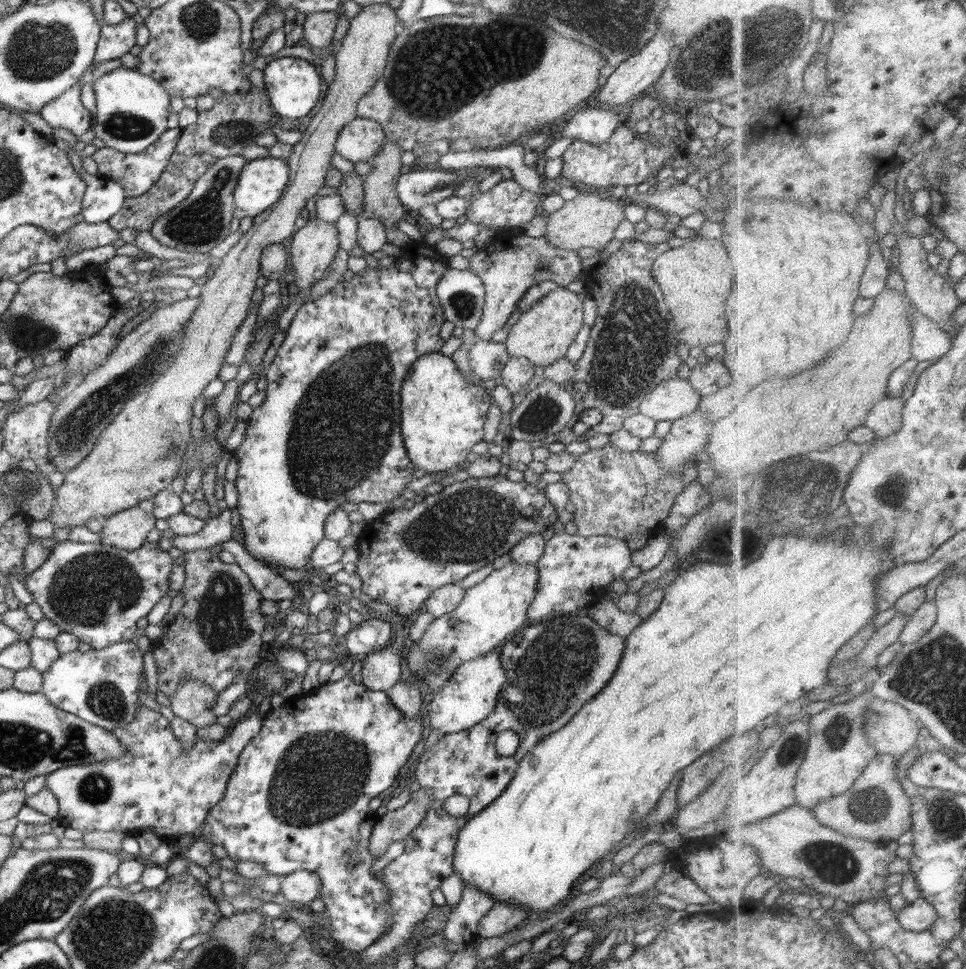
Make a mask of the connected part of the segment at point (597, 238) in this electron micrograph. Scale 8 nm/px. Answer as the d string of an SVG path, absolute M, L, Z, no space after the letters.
M579 193L573 200L565 201L561 210L544 216L547 222L547 231L544 237L552 245L566 250L578 252L580 248L588 246L601 249L614 238L620 222L625 220L625 205L625 199L604 197L598 193Z

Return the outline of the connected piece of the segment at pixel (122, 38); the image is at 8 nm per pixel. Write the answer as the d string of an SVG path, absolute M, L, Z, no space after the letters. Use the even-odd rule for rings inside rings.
M132 17L122 20L122 24L102 24L98 38L94 63L108 62L115 58L127 56L130 48L136 44L137 23Z

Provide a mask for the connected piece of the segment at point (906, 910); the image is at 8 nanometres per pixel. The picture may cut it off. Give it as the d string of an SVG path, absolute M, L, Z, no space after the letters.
M926 897L904 907L898 918L908 931L914 933L930 930L940 918L939 910Z

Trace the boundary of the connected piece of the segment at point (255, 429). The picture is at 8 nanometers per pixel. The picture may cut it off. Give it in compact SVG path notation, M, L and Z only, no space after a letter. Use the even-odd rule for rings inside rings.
M411 240L411 241L410 241L410 243L406 243L406 245L404 245L404 246L402 246L402 248L401 248L401 253L400 253L400 255L399 255L399 256L398 256L398 257L396 257L396 263L394 263L394 264L392 264L392 266L388 266L388 268L386 268L386 267L385 267L385 268L384 268L384 267L382 267L382 269L380 269L380 270L378 270L378 269L376 269L376 270L374 270L374 269L372 269L372 268L371 268L371 267L368 267L368 266L367 266L367 267L366 267L366 268L365 268L365 270L364 270L364 271L360 271L360 272L359 272L359 273L356 273L356 274L355 274L355 275L354 275L354 276L353 276L353 278L352 278L352 279L351 279L351 280L348 280L348 281L342 281L342 282L339 282L339 283L338 283L338 284L337 284L337 285L336 285L336 286L335 286L335 287L334 287L334 288L333 288L333 289L332 289L332 290L330 290L330 292L328 292L328 294L324 294L324 296L322 296L322 298L316 298L316 299L314 299L314 300L308 300L308 302L305 302L305 303L303 303L303 304L302 304L302 306L300 306L300 308L298 308L298 312L296 312L296 314L295 314L295 315L294 315L294 318L293 318L293 319L292 319L292 322L291 322L291 323L290 323L290 326L288 326L288 328L287 328L287 329L286 329L286 330L285 330L285 339L284 339L284 341L283 341L283 342L282 342L282 344L281 344L281 345L280 345L280 347L279 347L279 348L278 348L278 349L277 349L277 351L278 351L278 353L277 353L277 354L276 354L276 357L275 357L275 358L274 358L274 361L273 361L273 362L272 362L272 364L271 364L271 365L270 365L270 366L269 366L269 368L268 368L268 369L266 369L266 370L265 370L265 371L264 371L264 373L263 373L263 375L264 375L264 376L266 376L266 378L267 378L267 388L266 388L266 389L265 389L265 394L266 394L266 397L264 397L264 402L263 402L263 403L262 403L262 405L260 405L260 406L258 406L258 407L256 407L256 408L253 408L253 412L252 412L252 415L251 415L251 416L250 416L250 418L249 418L249 419L248 419L248 420L246 420L246 422L247 422L247 424L248 424L248 427L246 427L246 437L244 437L244 441L242 441L242 443L240 443L240 445L238 445L238 447L236 447L236 449L234 449L234 450L233 450L233 452L232 452L232 455L233 455L233 457L234 457L234 458L236 458L236 460L237 460L237 461L238 461L238 474L237 474L237 478L236 478L236 480L235 480L235 486L236 486L236 490L237 490L237 491L238 491L238 504L237 504L237 506L236 506L236 507L237 507L237 508L238 508L238 511L239 511L239 513L240 513L240 516L241 516L241 524L240 524L240 525L241 525L241 526L242 526L242 529L243 529L243 535L244 535L244 537L243 537L243 539L244 539L244 544L242 544L242 545L243 545L243 546L244 546L244 548L245 548L245 549L246 549L246 550L247 550L247 551L249 551L249 552L250 552L250 555L252 555L252 556L253 556L253 557L254 557L254 559L256 559L256 560L257 560L257 561L260 561L260 562L261 562L261 563L264 563L264 565L265 565L265 566L268 566L268 567L269 567L269 568L271 568L271 570L272 570L272 571L273 571L273 572L274 572L274 573L275 573L275 574L278 574L278 575L279 575L279 576L281 576L281 575L280 575L280 574L279 574L279 573L276 573L276 572L275 572L275 571L274 571L274 570L273 570L273 568L302 568L302 569L309 569L309 568L310 568L310 564L309 564L309 563L310 563L310 556L311 556L311 553L312 553L312 552L313 552L313 551L314 551L314 547L316 547L316 545L318 545L318 543L319 543L319 542L320 542L320 541L322 541L322 539L324 539L324 537L325 537L325 532L324 532L324 527L323 527L323 526L324 526L324 523L326 523L326 517L327 517L327 516L328 516L328 515L329 515L329 514L332 514L332 512L334 512L334 509L338 509L338 507L341 507L341 506L342 506L342 504L343 504L343 503L344 503L344 502L348 502L348 501L350 501L350 502L354 502L354 503L359 503L359 502L372 502L372 504L386 504L386 503L390 503L390 502L392 502L392 500L396 500L396 498L398 498L398 497L399 497L399 496L400 496L400 493L402 493L402 492L403 492L403 490L404 490L404 488L406 488L406 484L408 484L408 482L410 482L410 481L411 481L411 480L412 480L412 479L414 479L414 475L412 475L412 474L414 474L414 470L415 470L415 466L414 466L414 463L412 463L412 460L410 460L410 457L408 457L408 455L407 455L407 452L406 452L406 447L405 447L405 446L404 446L404 445L403 445L403 440L402 440L402 435L401 435L401 418L400 418L400 416L401 416L401 396L400 396L400 393L401 393L401 386L402 386L402 383L403 383L403 382L404 382L404 379L405 379L405 378L406 378L406 375L408 375L408 373L409 373L409 372L410 372L410 369L411 369L411 368L412 368L412 364L413 364L413 363L414 363L414 362L415 362L415 361L416 361L416 360L417 360L417 359L418 359L418 358L419 358L419 357L420 357L420 356L423 356L423 355L424 355L424 354L430 354L430 353L436 353L436 352L440 352L440 350L441 350L441 349L440 349L440 348L442 348L442 345L443 345L443 344L444 344L444 343L445 343L445 342L444 342L444 340L443 340L443 337L442 337L442 336L441 336L441 334L440 334L440 329L441 329L441 328L443 328L443 327L442 327L442 324L444 324L444 322L446 322L446 317L445 317L445 316L444 316L444 313L443 313L443 308L442 308L442 304L440 304L440 300L439 300L439 298L438 298L438 296L437 296L437 286L438 286L438 282L440 282L440 278L442 278L442 276L444 276L444 272L446 272L446 270L448 270L448 268L450 268L450 265L448 265L448 258L446 258L446 257L445 257L445 256L444 256L444 255L442 255L442 253L438 253L438 251L436 251L436 247L434 247L434 245L429 245L429 244L428 244L428 243L426 243L426 242L420 242L420 241L414 241L414 240Z

